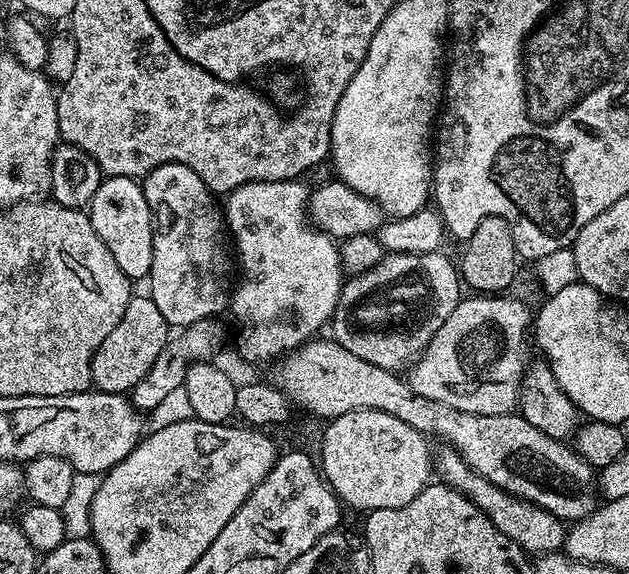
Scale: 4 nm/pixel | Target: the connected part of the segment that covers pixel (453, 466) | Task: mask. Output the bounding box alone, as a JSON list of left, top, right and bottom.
[433,446,568,558]

